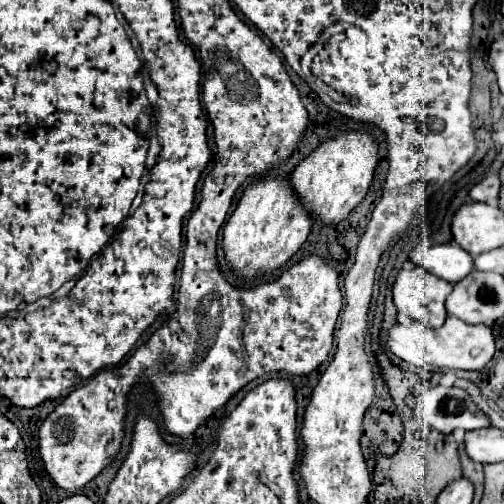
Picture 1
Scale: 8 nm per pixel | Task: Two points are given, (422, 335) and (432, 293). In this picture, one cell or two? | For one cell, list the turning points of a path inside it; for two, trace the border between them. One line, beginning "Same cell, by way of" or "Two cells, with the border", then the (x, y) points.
Two cells, with the border (414, 320), (422, 322), (428, 328), (436, 329), (444, 325), (449, 315)

